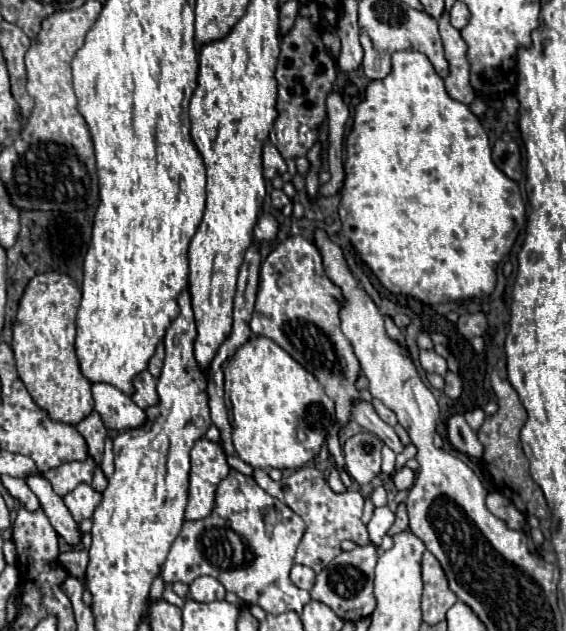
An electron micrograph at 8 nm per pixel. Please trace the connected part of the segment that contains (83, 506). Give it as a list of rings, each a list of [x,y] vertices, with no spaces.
[[[81,483],[71,493],[65,495],[65,505],[69,507],[73,519],[77,523],[81,523],[83,519],[91,519],[93,517],[93,511],[95,511],[95,507],[99,505],[101,499],[103,499],[103,495],[99,491],[95,491],[87,483]]]

